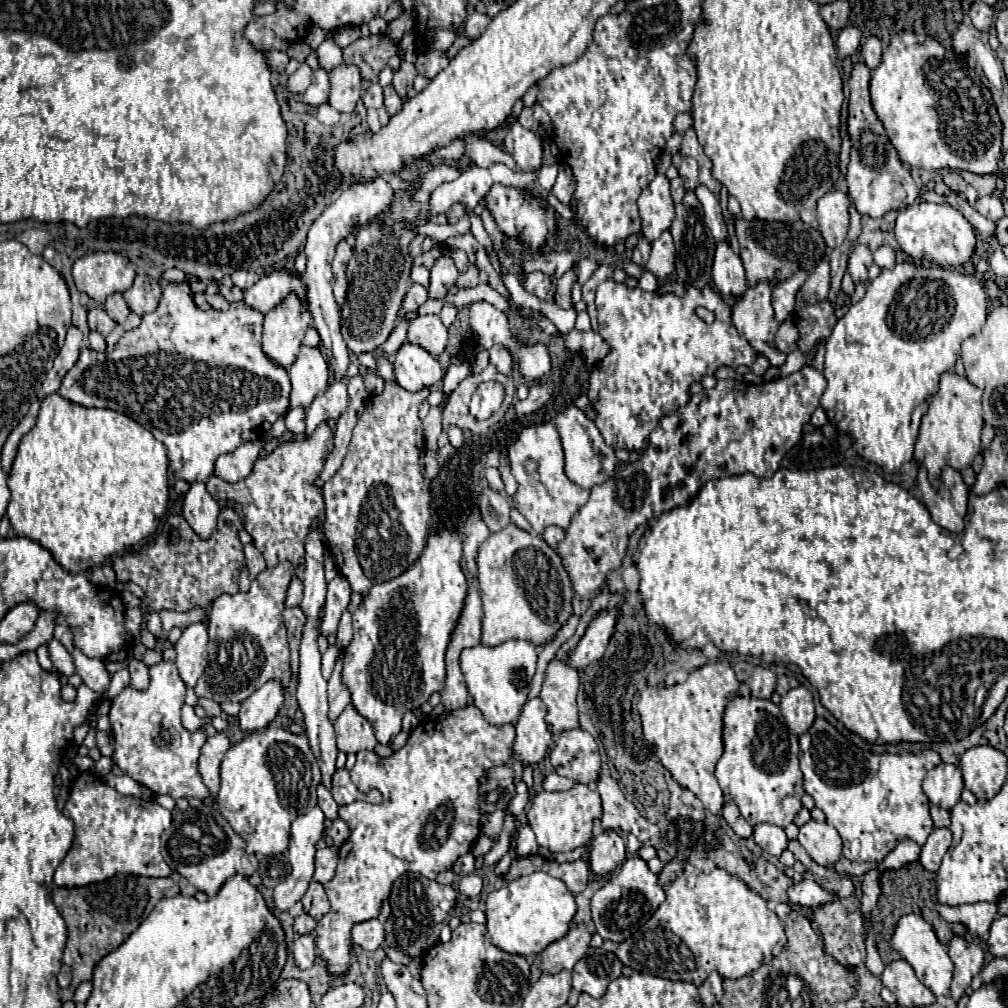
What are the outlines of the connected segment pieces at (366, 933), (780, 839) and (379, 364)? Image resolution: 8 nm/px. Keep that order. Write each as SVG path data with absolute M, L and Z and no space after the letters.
M378 919L358 923L352 929L352 941L366 951L376 951L384 943L384 925Z
M762 823L758 827L754 827L754 841L770 855L780 857L782 851L788 847L788 839L782 827L770 825L770 823Z
M382 353L376 361L376 375L382 377L384 381L390 381L390 383L396 383L394 379L394 371L392 371L392 361L390 361L390 355L388 353Z

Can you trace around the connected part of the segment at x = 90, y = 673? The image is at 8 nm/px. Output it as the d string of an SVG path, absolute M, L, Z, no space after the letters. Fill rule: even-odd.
M74 649L72 659L74 659L76 673L80 675L80 679L82 679L84 685L88 685L90 689L94 689L98 693L108 689L110 677L108 677L108 671L106 671L102 659L90 659L80 649Z

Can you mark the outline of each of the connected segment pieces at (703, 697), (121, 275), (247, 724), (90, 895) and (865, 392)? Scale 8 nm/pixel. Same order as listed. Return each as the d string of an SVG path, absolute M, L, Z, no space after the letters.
M716 661L696 669L680 685L646 687L638 701L644 739L654 747L654 753L672 777L682 787L690 789L704 803L704 809L714 815L718 815L724 805L722 789L714 777L714 767L724 753L722 715L728 701L738 695L738 687L740 683L730 663Z
M98 251L80 257L72 269L76 287L92 297L94 301L104 303L104 299L116 291L126 291L132 287L136 271L128 257L114 251Z
M270 681L256 689L244 703L238 715L242 733L252 733L268 727L284 703L284 687L280 681Z
M116 875L102 883L92 883L86 887L62 889L56 887L52 891L54 905L66 921L68 927L68 943L64 949L64 963L72 967L72 983L68 989L60 991L62 1001L70 1001L76 987L82 981L92 979L92 971L96 963L120 947L128 935L150 915L156 903L164 897L180 895L178 885L166 879L150 879L150 877L136 877L136 875Z
M898 263L890 271L888 269L882 269L882 273L874 281L870 281L866 285L864 297L858 303L854 303L848 309L848 313L834 325L834 329L832 329L828 341L826 341L824 377L826 377L828 385L826 385L826 389L822 393L822 399L820 399L820 405L826 411L830 423L834 423L842 433L846 433L852 439L852 445L858 451L858 455L862 455L866 461L876 463L878 467L882 467L884 473L898 473L900 467L902 467L902 463L912 461L912 451L914 451L914 441L918 437L920 417L924 415L924 411L928 411L928 399L938 391L938 379L940 379L940 375L954 369L954 363L956 363L956 359L960 355L962 341L980 333L980 329L982 329L984 321L986 321L986 309L988 309L988 303L986 303L986 293L982 289L982 285L972 275L964 275L964 273L958 273L954 269L916 267L914 263Z

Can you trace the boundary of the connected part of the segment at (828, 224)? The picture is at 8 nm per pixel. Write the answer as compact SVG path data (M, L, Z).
M840 189L830 191L828 195L824 195L818 201L820 233L826 241L826 245L832 249L840 247L846 237L848 223L850 223L848 207L850 207L850 197L848 197L848 193L844 193Z

